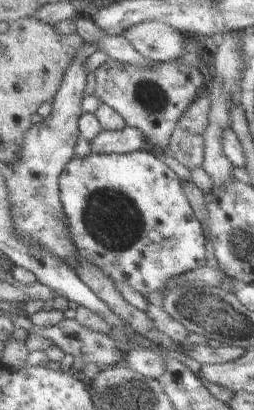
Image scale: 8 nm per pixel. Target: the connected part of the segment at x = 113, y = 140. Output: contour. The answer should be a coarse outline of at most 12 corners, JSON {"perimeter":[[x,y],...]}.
{"perimeter":[[103,131],[93,155],[127,155],[149,149],[145,131]]}

